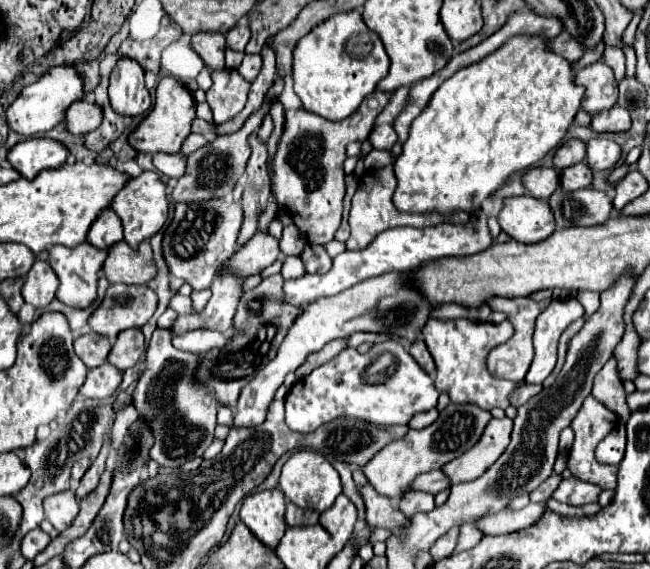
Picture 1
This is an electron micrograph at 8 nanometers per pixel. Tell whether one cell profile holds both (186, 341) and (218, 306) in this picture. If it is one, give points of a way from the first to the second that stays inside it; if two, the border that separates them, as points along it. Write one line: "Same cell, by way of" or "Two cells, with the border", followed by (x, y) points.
Two cells, with the border (175, 333), (187, 332), (198, 328), (211, 328), (228, 335)

